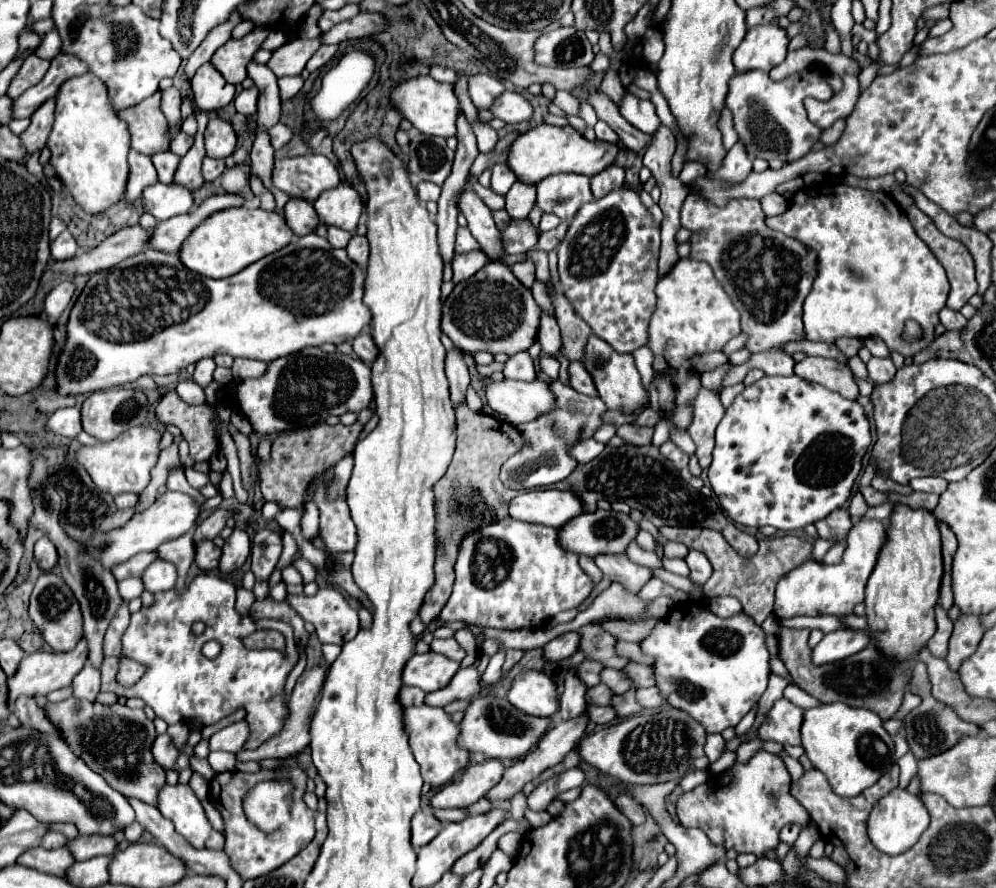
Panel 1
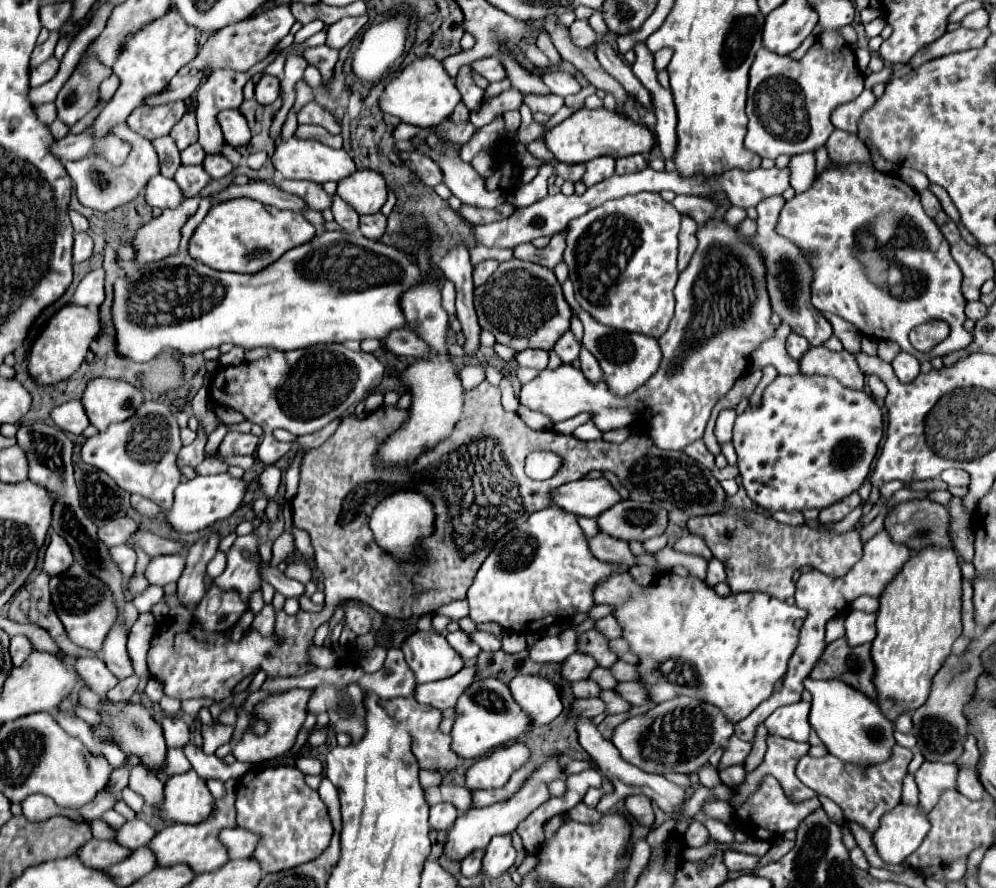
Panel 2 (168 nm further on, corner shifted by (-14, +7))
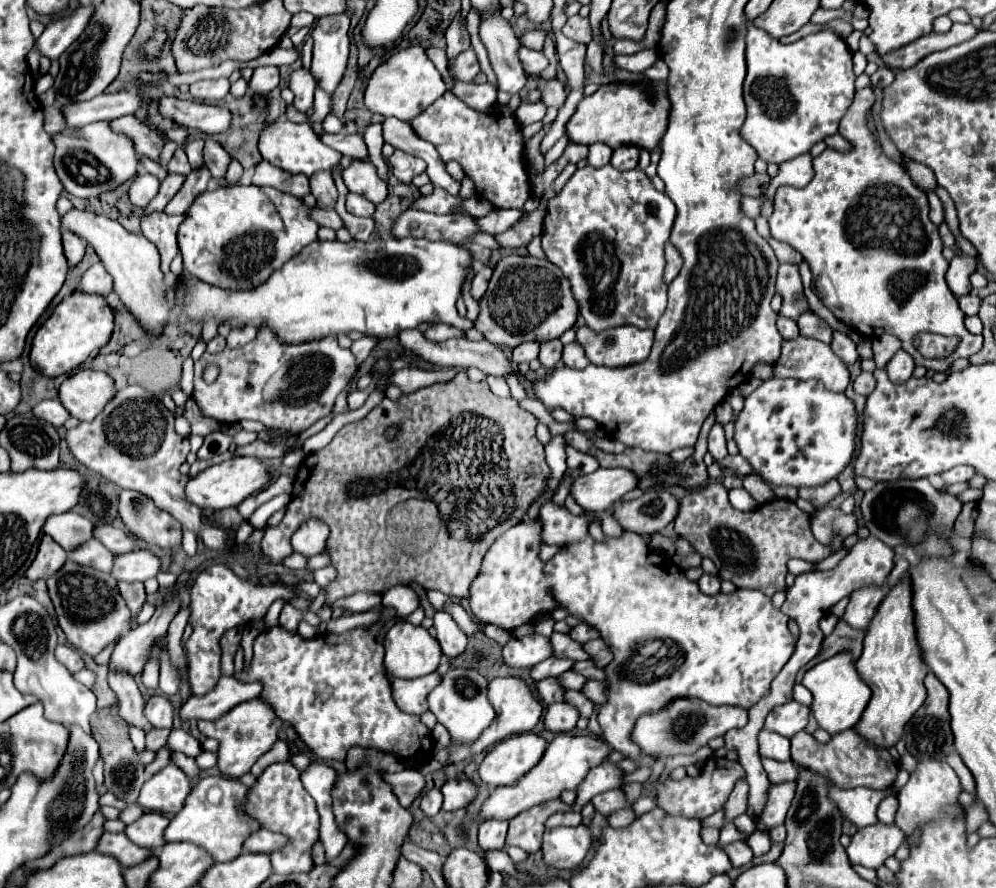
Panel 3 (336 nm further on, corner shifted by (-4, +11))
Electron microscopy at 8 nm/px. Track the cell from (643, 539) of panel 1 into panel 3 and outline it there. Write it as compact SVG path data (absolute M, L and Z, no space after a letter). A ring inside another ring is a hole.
M622 534L620 538L612 538L612 536L606 536L604 542L596 542L592 536L586 536L584 540L578 540L578 542L568 542L566 546L562 546L558 550L558 554L554 554L546 566L544 566L544 572L546 572L546 578L548 578L548 590L550 594L554 596L554 600L558 602L558 606L562 610L566 610L568 614L572 616L580 616L582 622L590 624L592 628L598 630L600 638L608 644L608 648L612 650L614 654L614 660L604 668L606 670L606 702L600 706L600 712L598 712L598 724L606 736L606 742L630 756L632 760L638 760L640 758L640 748L630 740L630 732L636 724L636 720L642 716L642 714L656 714L660 712L664 706L668 706L672 700L676 698L700 698L708 704L714 704L714 706L722 706L722 704L736 704L736 706L742 706L742 708L750 708L754 706L768 690L770 690L770 682L776 678L776 674L782 670L782 666L788 662L790 654L794 652L794 636L790 634L788 630L788 618L786 614L782 614L782 610L774 608L772 600L758 592L758 590L736 590L732 596L730 594L716 594L716 596L706 596L700 592L698 584L696 582L690 582L682 568L678 568L670 556L664 556L664 554L658 554L654 550L650 550L644 540L638 536L638 534Z

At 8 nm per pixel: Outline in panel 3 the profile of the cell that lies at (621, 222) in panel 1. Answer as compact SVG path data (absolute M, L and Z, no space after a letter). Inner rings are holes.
M606 164L602 168L578 168L558 192L558 196L550 200L548 216L544 218L542 248L546 252L546 258L556 264L570 280L574 296L580 304L580 314L586 320L588 328L592 328L594 332L604 332L608 328L624 324L632 324L638 328L656 328L668 304L668 286L662 280L662 272L666 264L664 244L668 242L674 218L674 202L666 194L658 192L640 168L628 172L616 170L612 164Z

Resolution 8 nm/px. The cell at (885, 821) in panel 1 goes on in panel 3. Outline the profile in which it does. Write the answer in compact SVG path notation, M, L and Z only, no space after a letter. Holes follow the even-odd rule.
M874 824L868 828L860 828L854 836L850 846L846 848L848 858L852 864L862 864L866 868L878 868L890 858L898 846L904 842L902 830L896 824Z

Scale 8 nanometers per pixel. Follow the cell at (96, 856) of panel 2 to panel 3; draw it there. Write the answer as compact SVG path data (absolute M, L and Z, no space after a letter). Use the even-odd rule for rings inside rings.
M106 832L106 834L100 838L96 850L102 852L102 854L110 854L110 856L118 858L124 868L136 866L136 864L144 862L146 858L150 858L150 856L154 854L150 848L140 848L140 846L136 846L134 842L130 842L124 832L120 832L120 834L110 834L110 832Z

